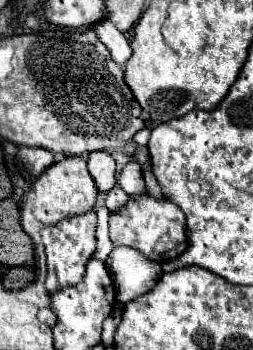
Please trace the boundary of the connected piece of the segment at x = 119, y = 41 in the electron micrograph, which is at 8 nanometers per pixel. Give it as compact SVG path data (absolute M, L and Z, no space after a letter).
M101 21L95 25L97 37L107 45L107 49L111 51L111 57L117 65L125 65L131 57L131 45L127 41L127 37L117 31L109 21Z

